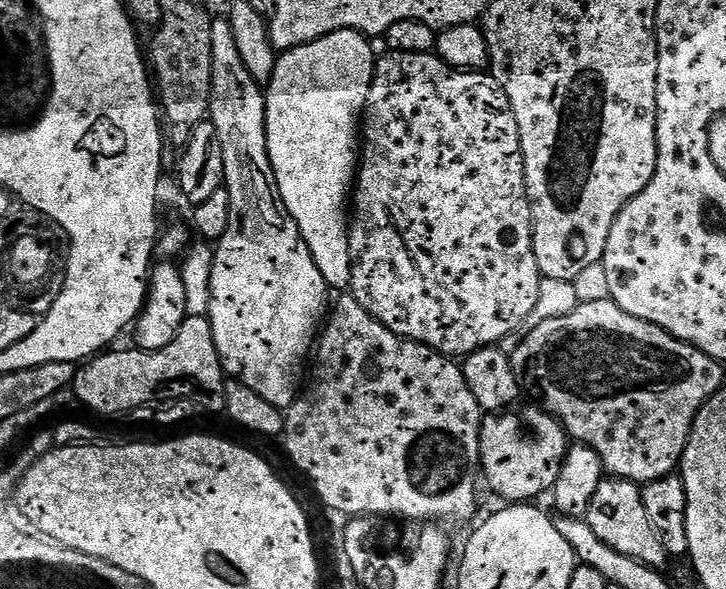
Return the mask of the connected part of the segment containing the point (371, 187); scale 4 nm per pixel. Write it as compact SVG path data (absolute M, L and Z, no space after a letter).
M389 51L387 55L376 60L376 71L372 74L370 94L362 117L362 155L354 181L354 207L350 212L348 229L352 259L350 294L394 334L424 344L446 357L466 358L480 348L499 345L499 340L506 339L515 328L523 329L532 320L532 311L538 303L538 286L542 277L538 258L534 258L532 204L524 181L518 122L500 83L487 71L464 72L461 68L451 68L431 52L406 54Z

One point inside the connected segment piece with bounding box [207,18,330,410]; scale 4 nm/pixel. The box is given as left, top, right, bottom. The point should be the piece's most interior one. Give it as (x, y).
(266, 297)

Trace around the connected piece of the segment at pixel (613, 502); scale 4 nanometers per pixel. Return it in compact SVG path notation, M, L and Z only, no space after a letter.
M604 479L598 486L598 494L594 494L594 502L590 502L586 519L590 530L594 530L594 534L598 534L598 538L602 538L602 542L606 542L606 546L611 546L618 554L626 554L657 570L667 569L670 557L666 546L658 542L650 526L646 506L642 506L641 485L629 480Z

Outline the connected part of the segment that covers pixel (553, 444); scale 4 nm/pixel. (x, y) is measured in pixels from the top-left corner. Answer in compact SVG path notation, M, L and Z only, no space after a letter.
M539 406L531 407L532 408L524 408L521 412L512 412L516 410L501 410L495 414L485 415L480 425L480 467L482 469L482 476L486 484L489 484L489 486L504 499L504 502L532 502L537 499L535 496L540 496L543 492L544 495L551 493L554 482L558 482L558 470L562 470L564 456L568 453L570 447L570 437L568 433L564 431L562 425L560 425L549 412L544 411L543 408Z

